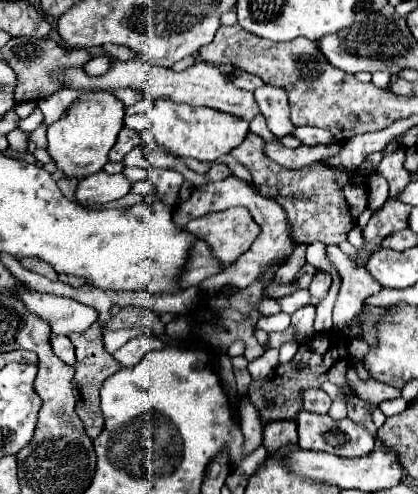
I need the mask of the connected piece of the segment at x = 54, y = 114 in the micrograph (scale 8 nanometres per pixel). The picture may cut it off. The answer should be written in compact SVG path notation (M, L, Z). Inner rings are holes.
M61 90L45 100L39 102L39 110L43 112L43 124L53 124L61 118L61 114L71 106L71 102L75 98L79 98L79 94L83 92L95 92L95 90Z

